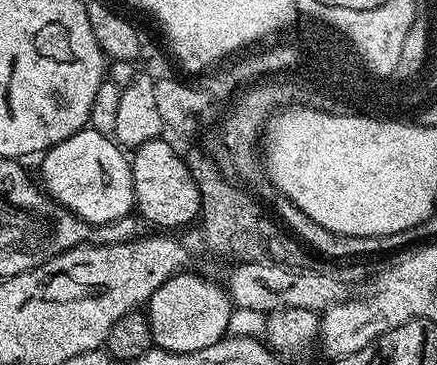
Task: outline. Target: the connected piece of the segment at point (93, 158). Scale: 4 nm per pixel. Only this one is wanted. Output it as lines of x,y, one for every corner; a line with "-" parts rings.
85,127
42,153
38,179
51,199
74,212
86,224
98,226
132,215
135,208
133,174
128,153
106,132

